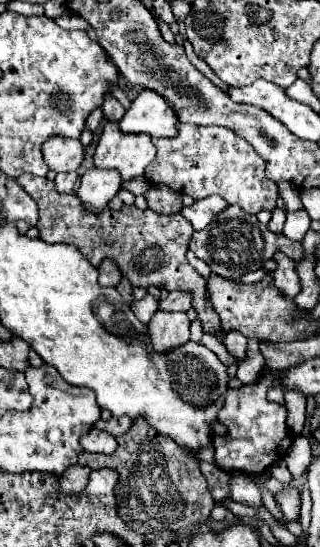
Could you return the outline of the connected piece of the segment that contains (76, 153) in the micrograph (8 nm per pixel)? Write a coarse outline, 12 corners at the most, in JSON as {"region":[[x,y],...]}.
{"region":[[51,136],[43,158],[53,172],[77,170],[83,144]]}

